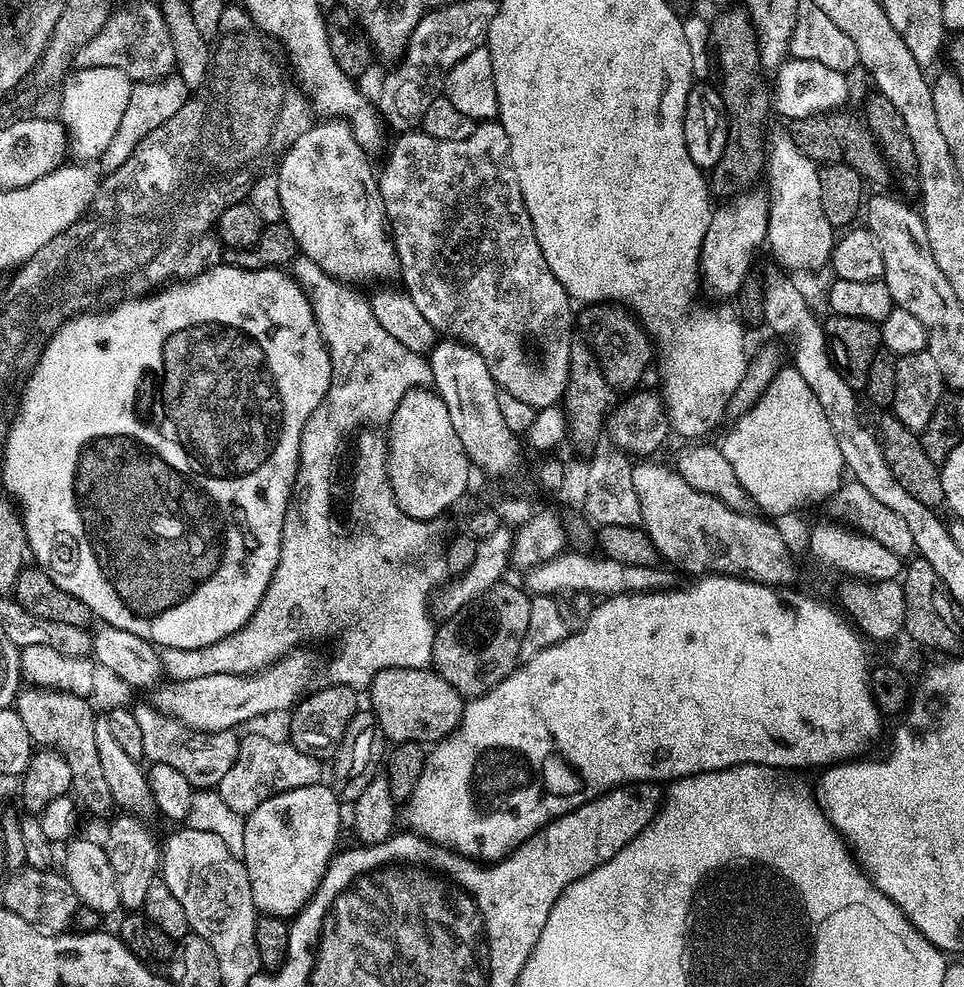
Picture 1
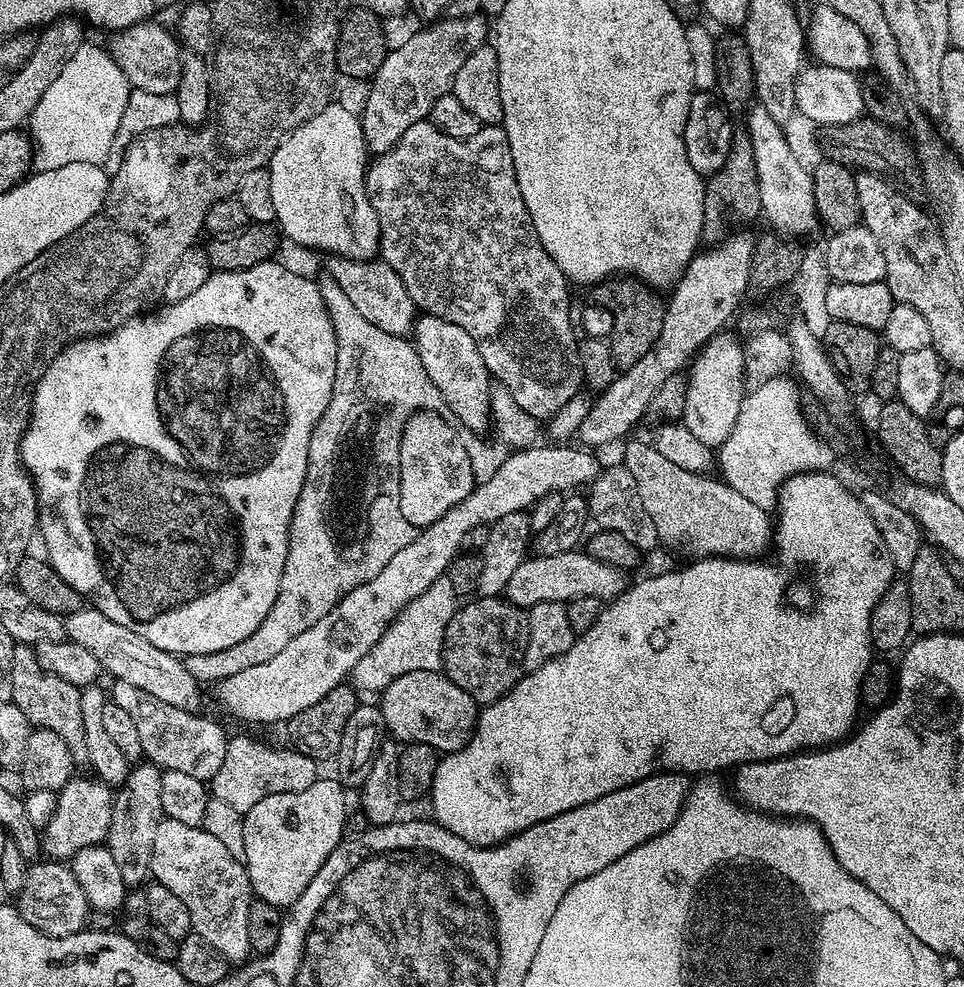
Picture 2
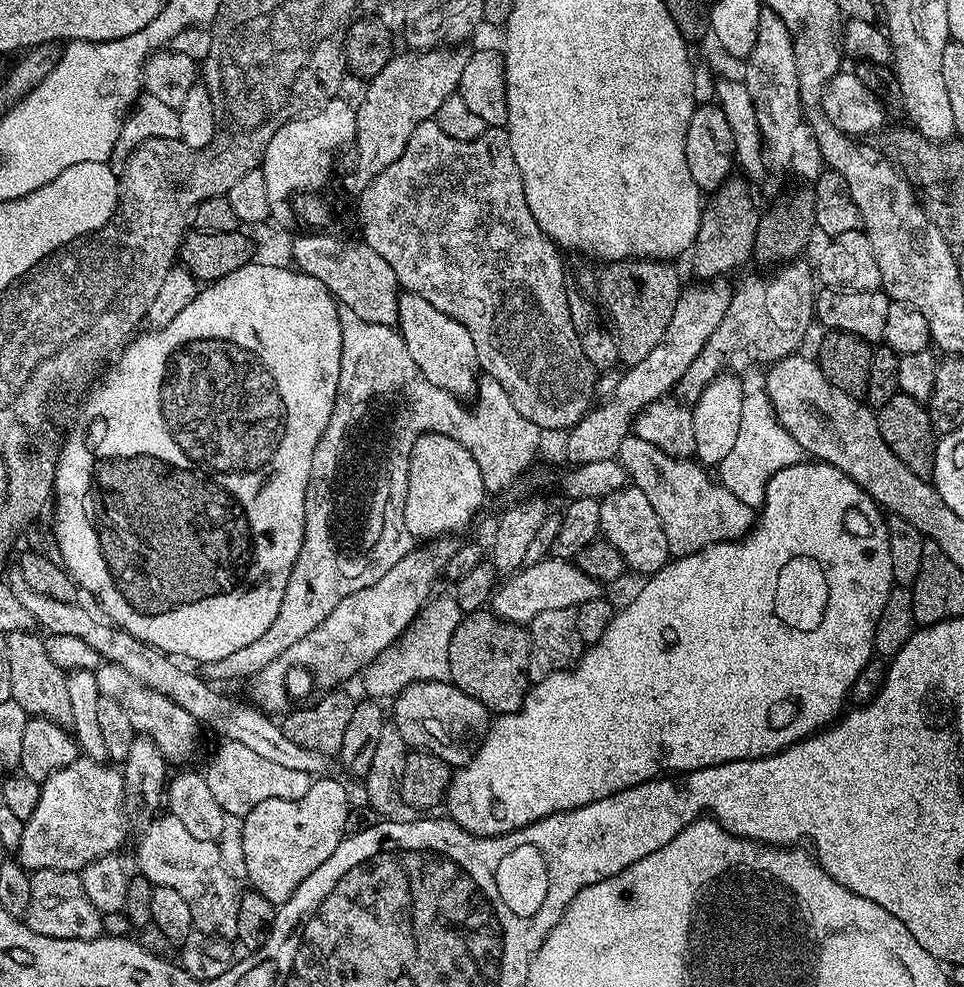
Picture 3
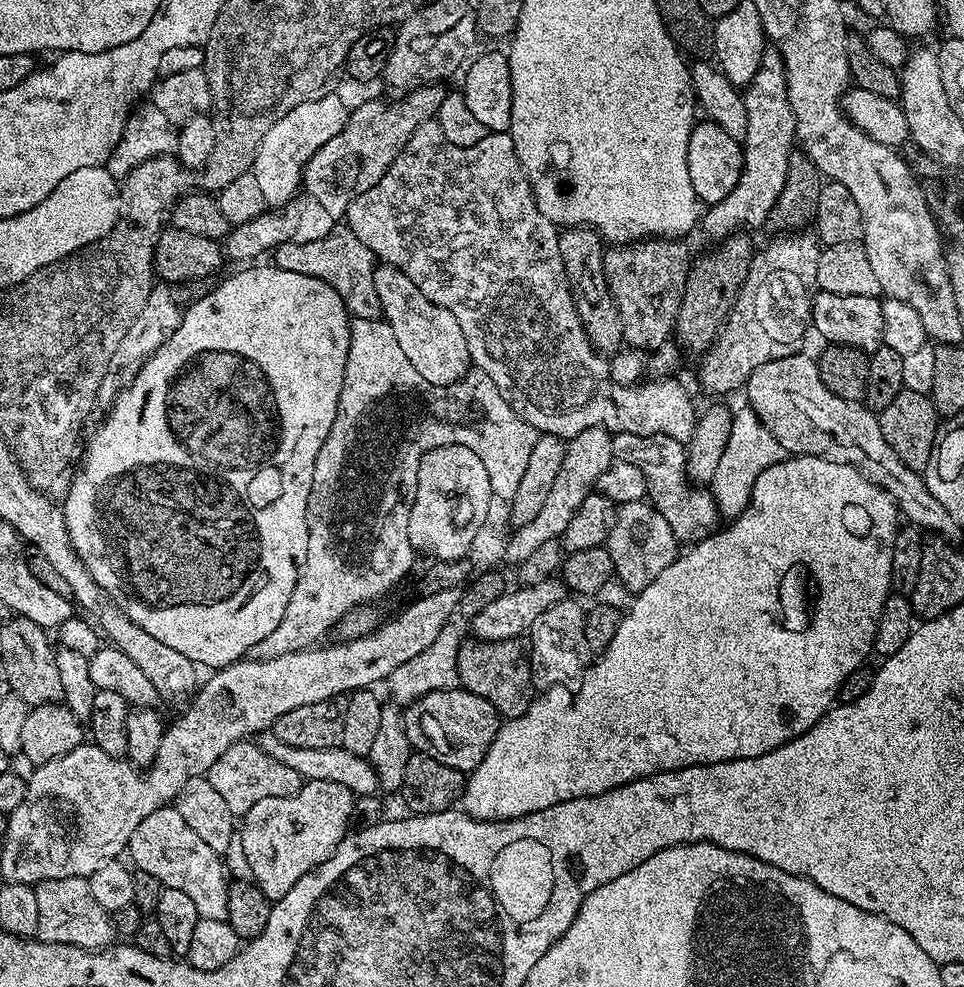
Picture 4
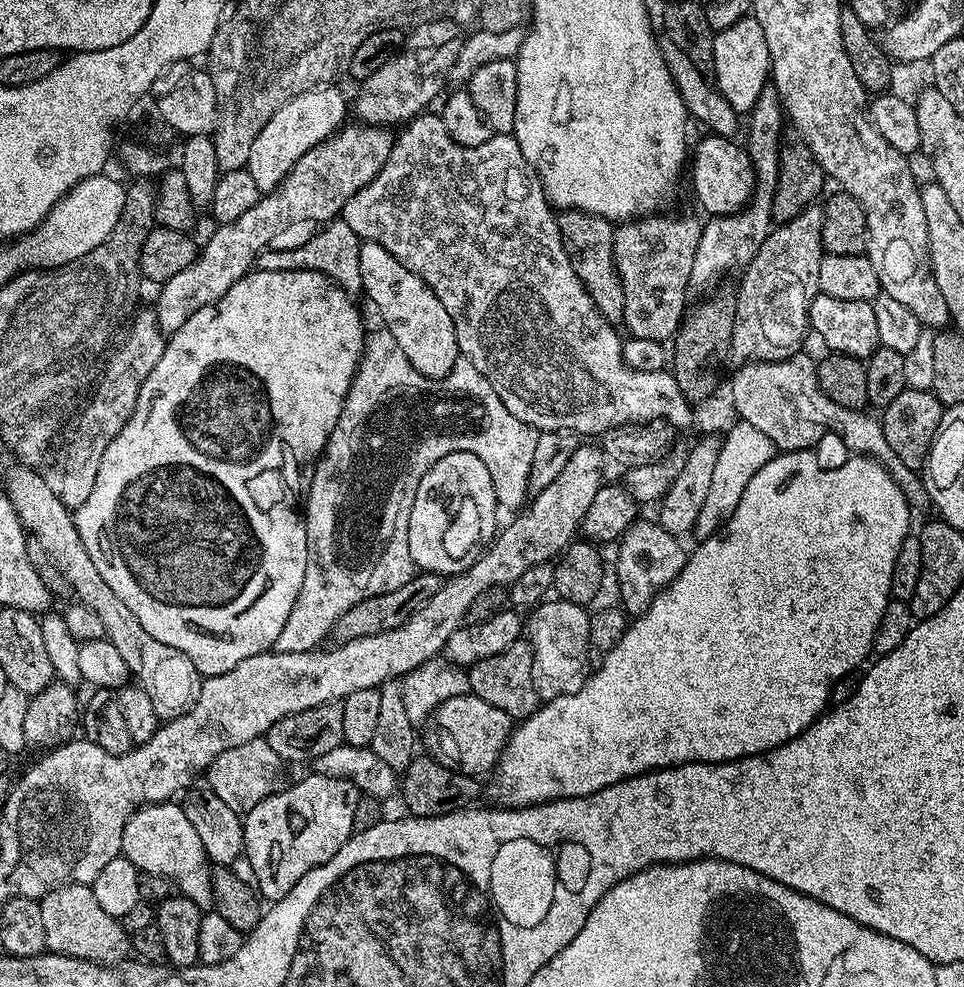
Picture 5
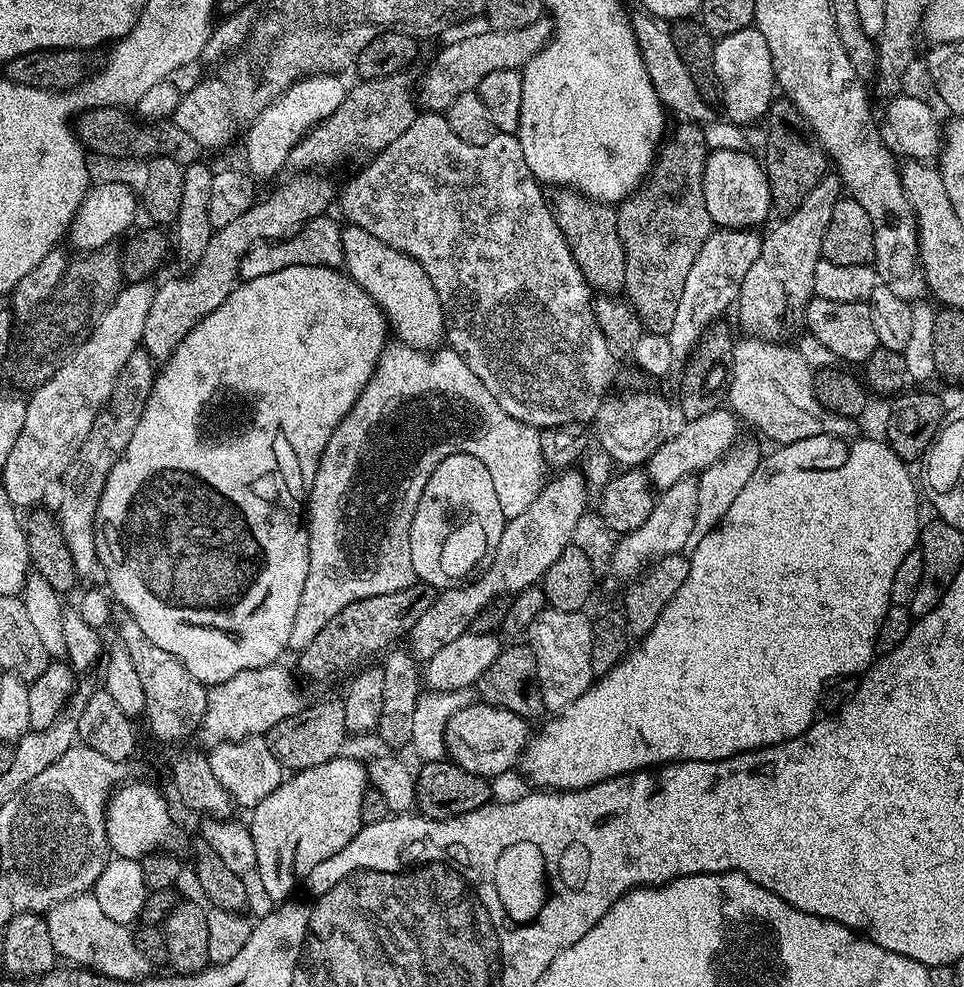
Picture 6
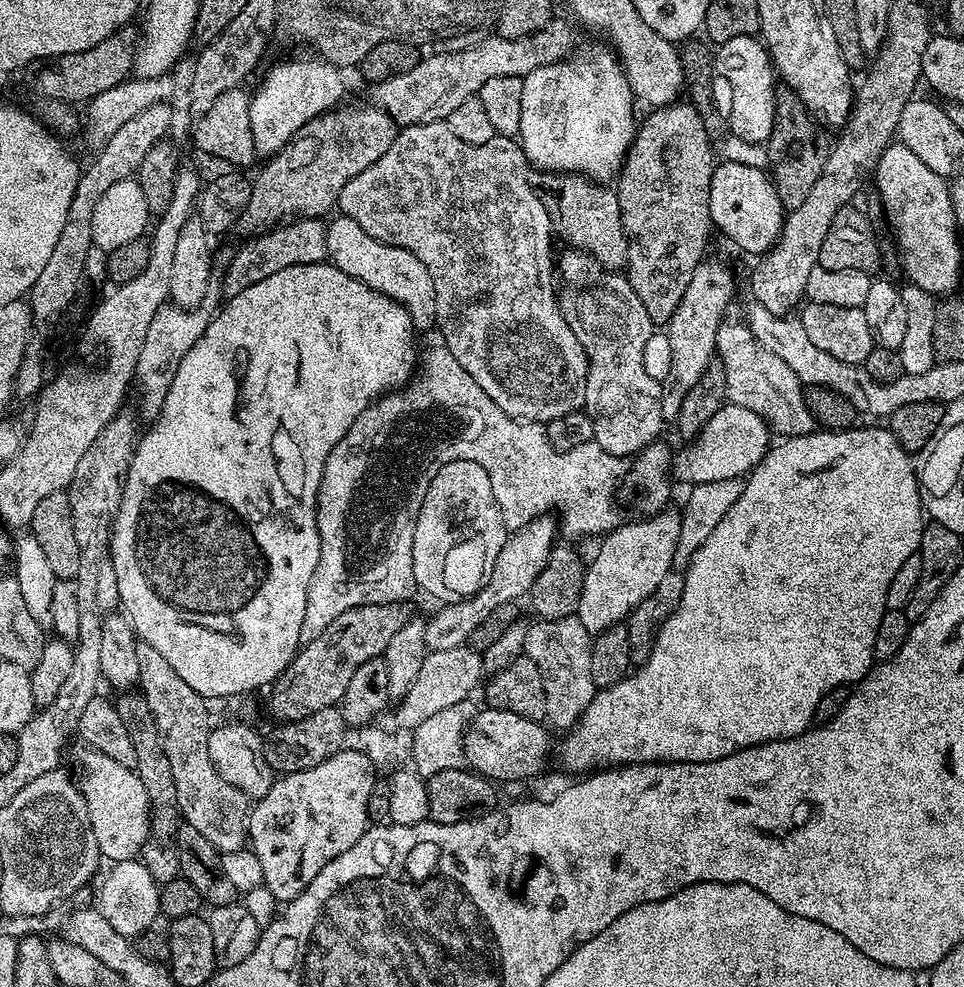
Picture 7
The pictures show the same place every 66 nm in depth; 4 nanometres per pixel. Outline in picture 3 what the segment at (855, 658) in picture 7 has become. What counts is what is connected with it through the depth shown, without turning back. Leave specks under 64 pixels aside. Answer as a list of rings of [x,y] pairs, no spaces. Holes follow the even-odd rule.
[[[801,462],[794,466],[786,466],[786,470],[778,470],[774,478],[766,486],[764,502],[758,512],[758,519],[753,523],[751,532],[743,540],[727,540],[721,544],[711,544],[702,550],[698,550],[689,556],[678,556],[669,559],[668,563],[660,569],[659,573],[651,577],[652,584],[644,584],[640,588],[640,593],[625,606],[624,609],[617,611],[612,617],[610,626],[606,626],[606,632],[598,643],[591,645],[576,661],[575,665],[562,672],[552,672],[545,680],[537,680],[529,687],[527,696],[524,697],[524,704],[516,712],[505,712],[497,715],[488,725],[486,738],[480,743],[480,749],[470,758],[470,762],[459,765],[453,771],[452,780],[448,784],[448,794],[446,797],[447,819],[454,821],[462,830],[466,830],[475,836],[501,836],[505,832],[513,832],[522,826],[530,826],[542,818],[546,818],[555,812],[568,812],[578,806],[586,806],[590,802],[598,802],[598,798],[606,798],[610,794],[618,794],[618,790],[626,790],[631,784],[641,784],[647,780],[655,780],[657,776],[664,774],[679,774],[682,772],[693,772],[699,768],[713,768],[726,762],[735,760],[760,760],[764,756],[772,756],[776,752],[781,752],[783,748],[789,748],[792,744],[797,744],[799,740],[806,739],[831,725],[833,721],[841,715],[844,700],[849,699],[854,678],[858,678],[858,670],[866,666],[868,661],[873,659],[873,644],[876,641],[876,623],[886,606],[886,598],[892,592],[894,581],[892,578],[892,551],[890,550],[890,538],[888,537],[888,522],[885,513],[879,504],[866,490],[862,490],[854,481],[842,470],[838,470],[833,464],[823,462]]]

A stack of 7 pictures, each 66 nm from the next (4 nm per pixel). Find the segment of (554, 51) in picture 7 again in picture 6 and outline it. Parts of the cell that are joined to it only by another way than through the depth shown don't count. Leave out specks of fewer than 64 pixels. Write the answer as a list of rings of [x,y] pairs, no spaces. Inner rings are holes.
[[[542,18],[530,26],[522,26],[522,30],[506,30],[494,32],[483,30],[473,36],[464,36],[453,44],[448,44],[432,60],[432,69],[424,76],[418,88],[418,100],[425,109],[443,113],[458,98],[467,92],[479,89],[482,78],[493,70],[520,70],[530,62],[545,46],[552,36],[552,21]]]

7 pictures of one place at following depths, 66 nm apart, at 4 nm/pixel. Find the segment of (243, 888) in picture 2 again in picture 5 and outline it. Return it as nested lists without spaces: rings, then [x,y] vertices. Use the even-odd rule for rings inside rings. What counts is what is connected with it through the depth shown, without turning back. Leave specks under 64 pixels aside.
[[[176,802],[146,804],[137,808],[122,830],[121,853],[141,873],[164,876],[176,884],[183,895],[188,896],[202,910],[213,907],[212,873],[207,852],[202,846],[198,831],[190,824],[183,807]]]

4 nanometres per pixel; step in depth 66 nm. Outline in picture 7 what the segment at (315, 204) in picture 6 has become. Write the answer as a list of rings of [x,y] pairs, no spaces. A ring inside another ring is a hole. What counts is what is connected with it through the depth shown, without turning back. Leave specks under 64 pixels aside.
[[[209,290],[197,308],[178,308],[169,302],[163,304],[154,314],[150,326],[146,326],[146,342],[142,342],[142,354],[138,354],[136,363],[135,387],[140,387],[140,412],[149,418],[160,415],[164,406],[166,394],[174,382],[174,374],[178,374],[178,366],[187,360],[192,348],[202,338],[206,326],[212,321],[217,311],[215,291]]]

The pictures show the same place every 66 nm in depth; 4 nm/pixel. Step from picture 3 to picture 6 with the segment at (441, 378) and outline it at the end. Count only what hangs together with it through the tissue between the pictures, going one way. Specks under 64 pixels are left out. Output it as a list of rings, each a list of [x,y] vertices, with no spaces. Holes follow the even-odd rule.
[[[345,227],[340,237],[344,247],[343,271],[374,298],[388,317],[395,339],[420,352],[431,353],[441,347],[446,340],[444,311],[442,302],[438,302],[438,290],[434,290],[434,282],[430,282],[426,270],[414,258],[394,250],[394,246],[386,246],[386,242],[378,242],[374,234],[366,234],[361,228]]]

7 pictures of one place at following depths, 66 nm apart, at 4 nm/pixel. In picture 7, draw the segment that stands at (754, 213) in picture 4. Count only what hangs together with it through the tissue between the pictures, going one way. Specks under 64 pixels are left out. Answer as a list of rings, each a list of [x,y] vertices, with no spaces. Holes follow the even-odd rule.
[[[702,262],[694,270],[694,278],[690,278],[690,286],[686,286],[686,294],[682,294],[682,302],[666,328],[672,359],[670,374],[662,381],[662,414],[668,422],[675,421],[686,394],[698,386],[702,374],[714,362],[716,331],[725,321],[724,311],[732,300],[732,284],[727,274],[718,265],[708,263]]]

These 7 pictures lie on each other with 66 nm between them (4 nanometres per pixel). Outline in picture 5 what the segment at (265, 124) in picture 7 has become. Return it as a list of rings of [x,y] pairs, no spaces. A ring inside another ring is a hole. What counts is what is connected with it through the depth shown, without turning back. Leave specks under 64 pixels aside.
[[[336,86],[312,88],[290,98],[290,102],[286,102],[286,106],[282,106],[266,126],[262,126],[258,138],[254,138],[254,146],[250,146],[247,170],[261,194],[275,192],[284,183],[286,174],[290,174],[294,162],[337,131],[345,123],[347,112],[349,115],[349,101],[348,104],[344,101]]]

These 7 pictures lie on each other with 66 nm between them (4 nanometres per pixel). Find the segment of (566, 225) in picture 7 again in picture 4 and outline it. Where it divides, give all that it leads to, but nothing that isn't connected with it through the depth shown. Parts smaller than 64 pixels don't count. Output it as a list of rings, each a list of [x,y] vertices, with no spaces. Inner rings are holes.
[[[577,226],[564,228],[558,238],[558,254],[562,254],[562,262],[566,270],[568,286],[572,289],[572,297],[578,310],[578,318],[582,318],[582,326],[590,338],[596,351],[601,354],[619,352],[624,344],[622,334],[622,314],[618,314],[618,306],[614,302],[614,294],[606,280],[604,254],[606,241],[593,228]]]

